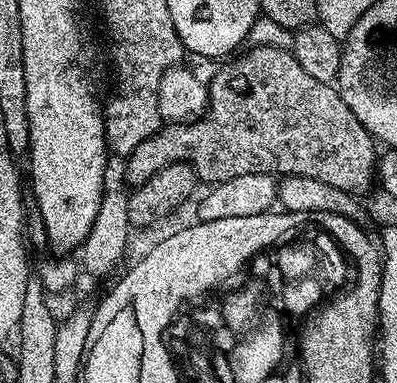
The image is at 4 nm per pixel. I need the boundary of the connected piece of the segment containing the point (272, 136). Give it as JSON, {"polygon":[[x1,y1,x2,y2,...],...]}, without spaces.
{"polygon":[[271,44,250,46,226,63,230,62,231,64,224,65,211,80,208,80,208,107,203,115,185,124,167,123,159,128,152,138,144,138,144,142,140,142,140,146,136,146,136,150,132,150,132,154,125,157,126,180,130,183,130,186,148,182,148,178,152,178,152,174,156,174,156,170,164,170,164,166,169,164,190,164,196,170,199,181,203,185,206,184,206,186,223,184,244,174,264,174,265,176,277,174,279,177,304,176,306,178,316,178,320,182,328,182,328,186,336,186,340,190,351,194,366,192,370,187,375,187,376,151,374,152,374,147,376,147,376,141,370,135,370,131,363,124,359,124,352,114,352,110,348,110,348,106,343,102,342,96,334,84,325,84,320,82,320,78,312,78,312,74,308,74,308,70,304,70,304,66,300,66,300,62,294,57,294,53,290,48,277,48]]}

